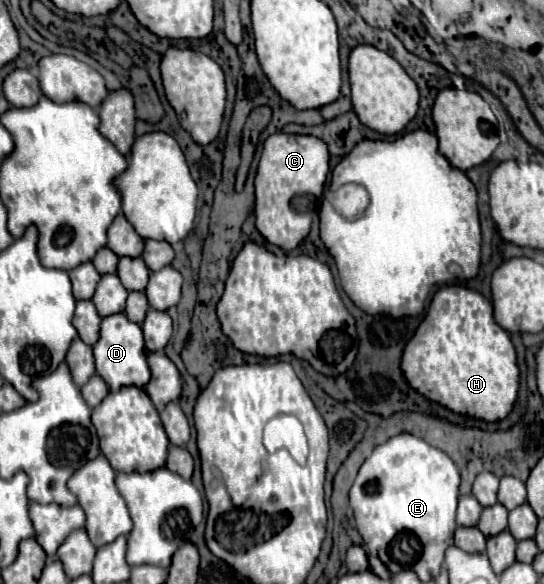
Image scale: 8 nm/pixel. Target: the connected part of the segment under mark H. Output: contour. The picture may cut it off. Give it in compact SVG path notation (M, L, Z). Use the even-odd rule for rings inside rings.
M446 286L434 294L426 318L418 326L414 338L404 348L402 372L408 384L420 394L424 394L428 400L438 400L438 404L450 408L456 414L472 416L486 422L506 418L518 398L520 370L510 334L496 324L492 304L480 292L474 292L466 286Z

